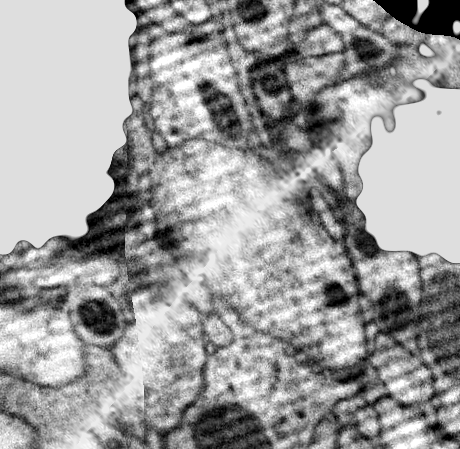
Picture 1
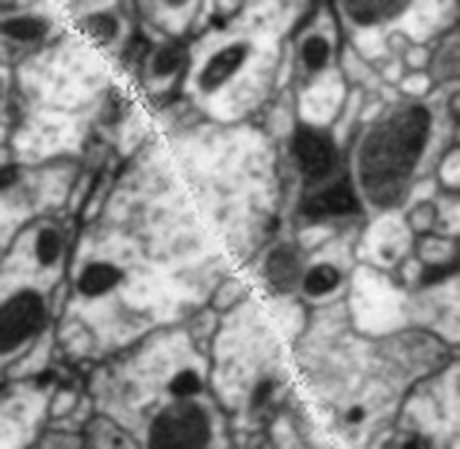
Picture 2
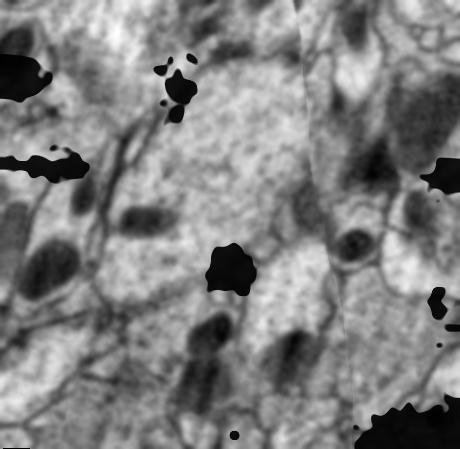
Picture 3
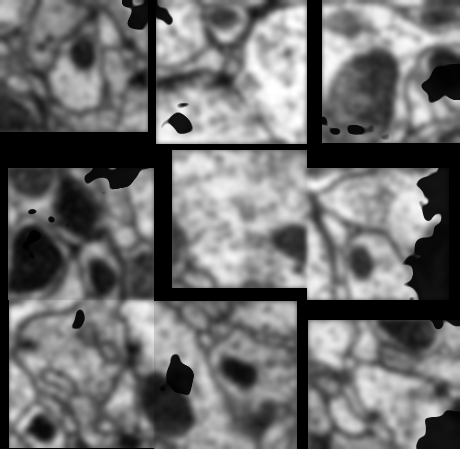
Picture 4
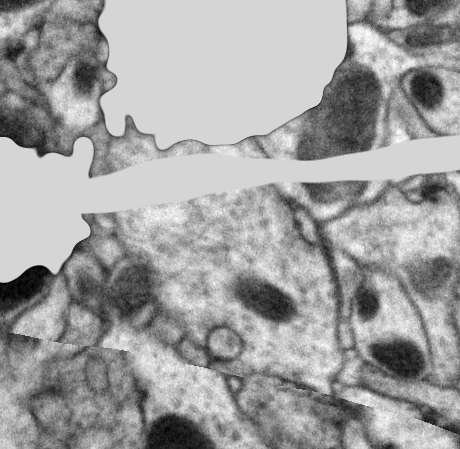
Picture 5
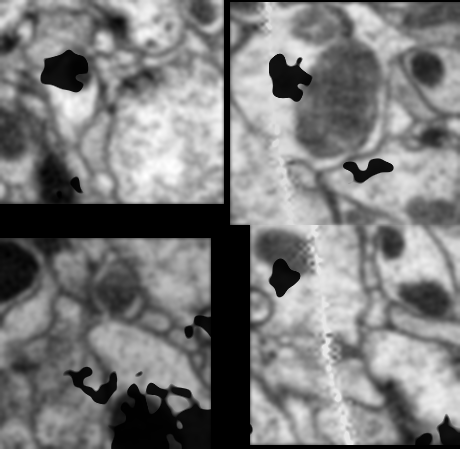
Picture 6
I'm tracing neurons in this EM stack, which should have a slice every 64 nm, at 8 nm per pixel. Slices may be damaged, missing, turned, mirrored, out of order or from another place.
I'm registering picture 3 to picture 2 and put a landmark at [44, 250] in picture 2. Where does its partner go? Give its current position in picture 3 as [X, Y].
[80, 193]

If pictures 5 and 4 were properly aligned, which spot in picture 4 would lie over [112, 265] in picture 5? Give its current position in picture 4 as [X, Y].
[126, 256]

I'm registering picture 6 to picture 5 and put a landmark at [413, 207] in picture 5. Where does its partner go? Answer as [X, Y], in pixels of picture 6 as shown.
[415, 153]

